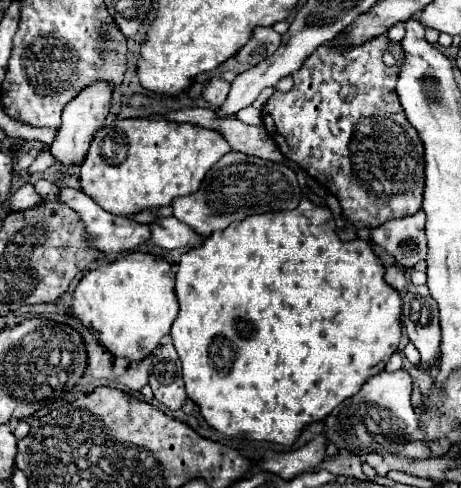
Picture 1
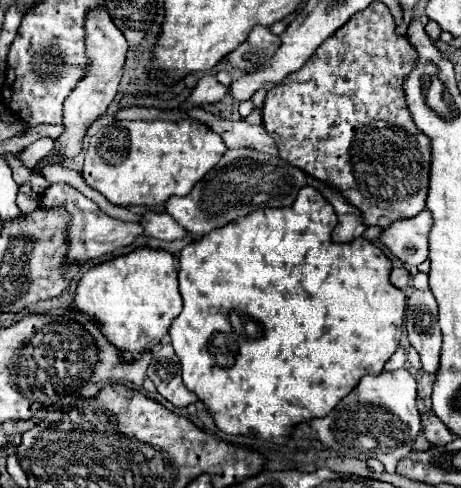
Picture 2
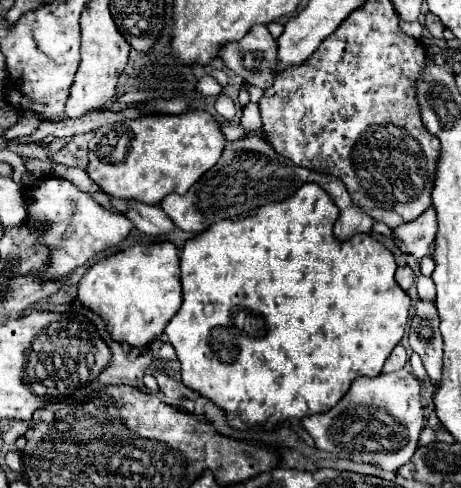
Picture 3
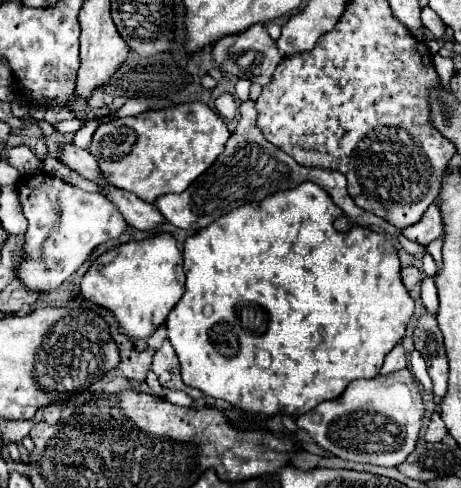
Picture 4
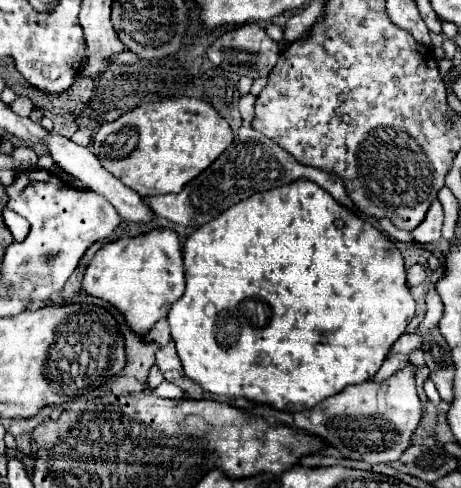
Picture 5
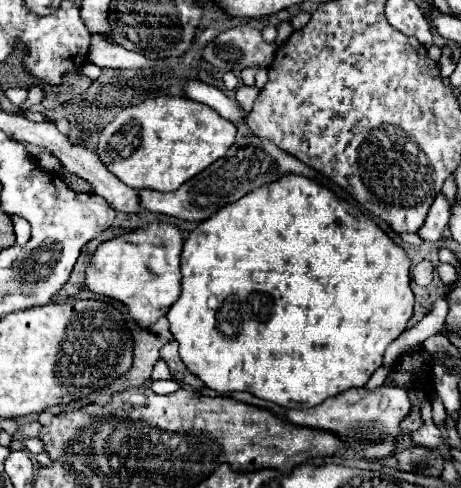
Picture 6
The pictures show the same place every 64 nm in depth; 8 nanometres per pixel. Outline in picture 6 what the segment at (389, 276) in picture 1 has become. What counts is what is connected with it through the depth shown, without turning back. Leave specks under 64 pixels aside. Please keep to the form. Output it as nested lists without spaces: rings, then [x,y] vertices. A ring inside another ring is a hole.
[[[424,260],[424,262],[420,262],[420,264],[416,264],[414,266],[414,270],[412,270],[412,280],[418,284],[418,286],[428,286],[430,282],[432,282],[432,278],[434,278],[434,264],[432,262],[428,262],[428,260]]]

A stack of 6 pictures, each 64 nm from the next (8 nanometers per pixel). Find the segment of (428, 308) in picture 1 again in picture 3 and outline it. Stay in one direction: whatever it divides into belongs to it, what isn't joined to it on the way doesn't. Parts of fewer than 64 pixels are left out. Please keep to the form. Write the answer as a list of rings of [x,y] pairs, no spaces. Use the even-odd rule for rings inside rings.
[[[418,302],[416,308],[412,310],[410,346],[416,354],[420,354],[434,388],[440,388],[444,352],[442,352],[442,336],[438,330],[438,312],[432,302]]]

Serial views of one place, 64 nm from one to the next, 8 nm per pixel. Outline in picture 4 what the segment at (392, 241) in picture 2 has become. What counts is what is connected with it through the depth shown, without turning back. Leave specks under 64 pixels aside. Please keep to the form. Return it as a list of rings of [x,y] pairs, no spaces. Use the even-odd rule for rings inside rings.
[[[430,204],[428,212],[424,212],[422,220],[416,222],[412,228],[404,228],[402,234],[418,244],[430,244],[432,240],[442,236],[442,216],[438,204]]]

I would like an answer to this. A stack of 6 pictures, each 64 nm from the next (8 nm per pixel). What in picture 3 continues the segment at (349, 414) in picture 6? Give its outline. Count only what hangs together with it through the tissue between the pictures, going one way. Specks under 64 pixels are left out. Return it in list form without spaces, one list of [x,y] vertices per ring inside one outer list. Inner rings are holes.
[[[408,370],[380,374],[376,378],[356,378],[336,406],[302,418],[302,426],[314,438],[316,448],[332,452],[338,458],[370,462],[394,472],[412,458],[424,428],[418,380]]]

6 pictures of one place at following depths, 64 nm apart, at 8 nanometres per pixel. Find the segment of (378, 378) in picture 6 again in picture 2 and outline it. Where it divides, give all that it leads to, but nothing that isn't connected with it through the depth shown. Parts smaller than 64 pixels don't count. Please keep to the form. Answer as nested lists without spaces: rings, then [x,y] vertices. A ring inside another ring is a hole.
[[[398,348],[394,352],[394,356],[386,362],[384,370],[398,370],[398,368],[404,368],[406,366],[406,350],[404,348]]]

